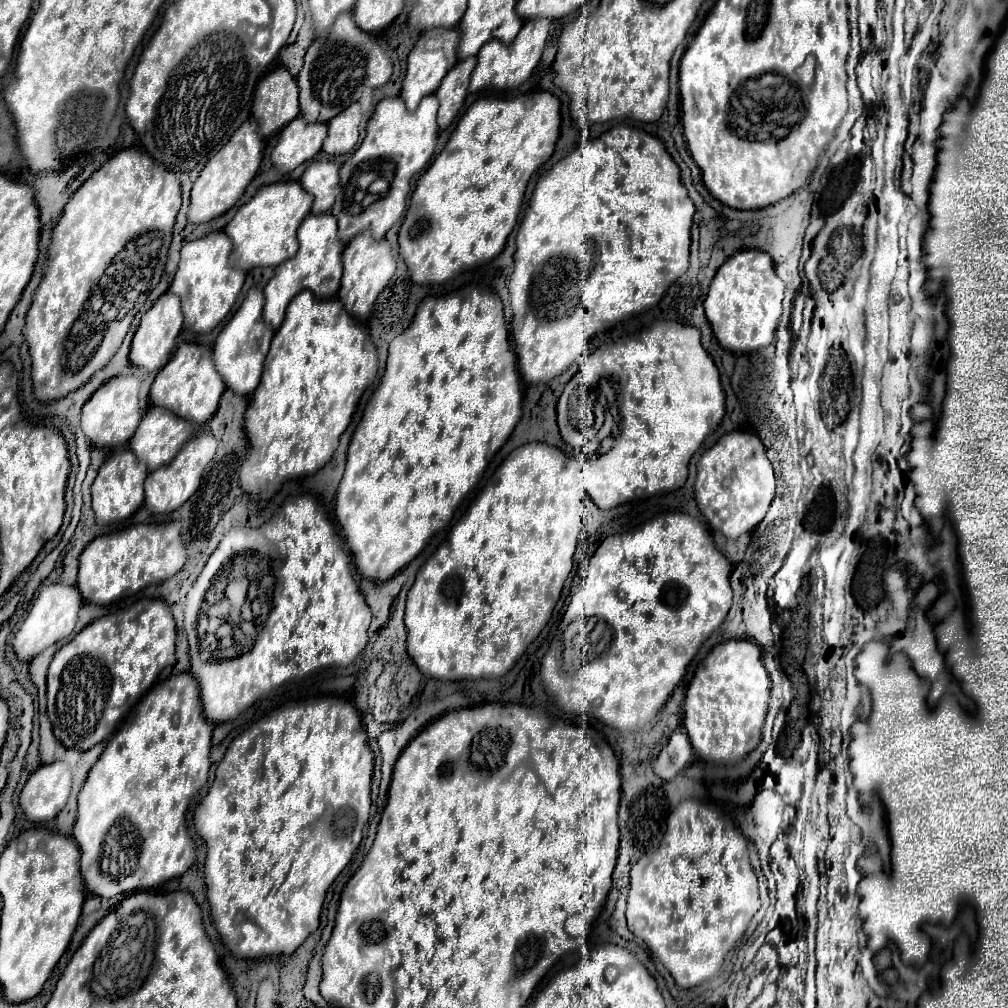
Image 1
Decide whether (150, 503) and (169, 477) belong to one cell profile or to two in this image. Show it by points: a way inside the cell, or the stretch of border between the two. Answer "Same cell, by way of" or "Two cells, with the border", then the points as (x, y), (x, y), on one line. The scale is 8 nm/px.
Same cell, by way of (154, 502), (163, 500)

